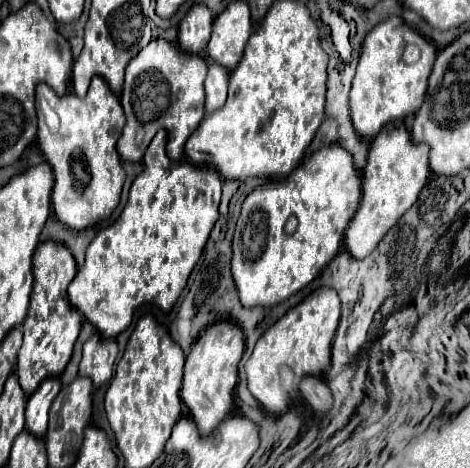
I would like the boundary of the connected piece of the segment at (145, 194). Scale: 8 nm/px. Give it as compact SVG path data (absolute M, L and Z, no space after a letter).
M159 131L147 147L143 159L145 169L131 185L125 209L113 225L95 235L87 249L83 267L69 285L69 301L91 325L97 327L103 337L117 337L121 331L125 331L133 321L135 309L143 303L155 303L163 311L173 309L219 217L221 177L213 169L203 169L191 163L169 159L165 153L165 143L167 133Z

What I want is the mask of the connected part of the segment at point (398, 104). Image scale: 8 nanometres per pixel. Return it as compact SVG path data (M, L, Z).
M389 17L375 25L363 41L349 97L355 133L363 139L373 139L385 123L417 113L425 103L427 79L435 57L437 47L411 29L401 17Z

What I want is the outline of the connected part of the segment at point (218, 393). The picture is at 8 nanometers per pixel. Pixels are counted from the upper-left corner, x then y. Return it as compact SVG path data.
M219 321L217 325L209 325L209 329L205 329L201 337L193 343L193 349L189 349L185 361L181 399L189 411L189 417L195 421L201 437L211 435L233 407L237 365L241 361L243 351L245 351L245 341L241 327L233 321Z

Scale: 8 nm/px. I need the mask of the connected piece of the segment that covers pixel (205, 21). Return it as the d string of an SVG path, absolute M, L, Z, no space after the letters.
M193 5L179 25L179 49L185 53L203 55L211 37L211 25L213 13L207 9L207 5Z

